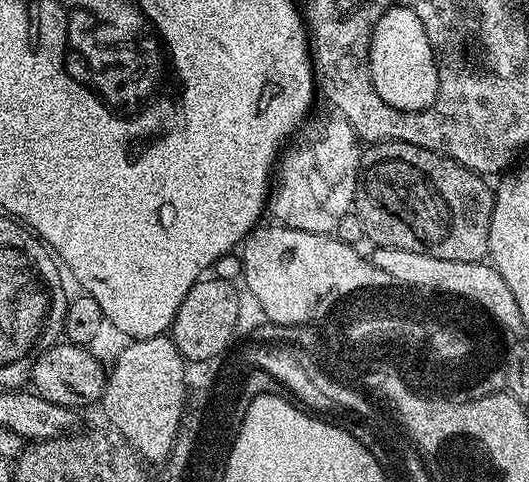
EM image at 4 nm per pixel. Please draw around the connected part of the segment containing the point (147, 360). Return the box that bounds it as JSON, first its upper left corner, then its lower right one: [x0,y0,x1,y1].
[100,336,187,457]

